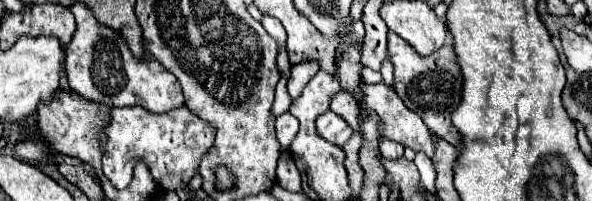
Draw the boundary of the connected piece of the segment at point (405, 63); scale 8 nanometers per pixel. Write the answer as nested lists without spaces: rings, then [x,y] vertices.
[[[388,34],[388,56],[394,64],[394,92],[404,100],[404,104],[414,110],[430,130],[434,130],[440,138],[452,142],[460,148],[460,134],[452,126],[450,114],[460,104],[460,90],[462,90],[462,76],[460,66],[456,64],[456,52],[452,52],[452,44],[444,44],[444,48],[432,52],[432,56],[420,56],[406,40],[398,34]]]

